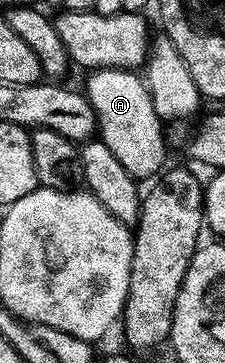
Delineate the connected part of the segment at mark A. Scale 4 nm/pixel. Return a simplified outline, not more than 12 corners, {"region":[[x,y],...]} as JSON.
{"region":[[102,67],[86,96],[126,173],[165,166],[166,127],[135,70]]}

